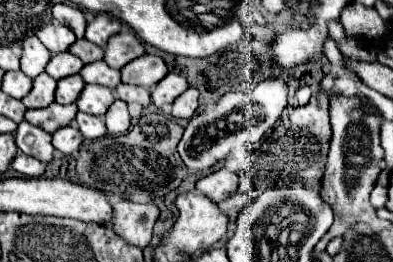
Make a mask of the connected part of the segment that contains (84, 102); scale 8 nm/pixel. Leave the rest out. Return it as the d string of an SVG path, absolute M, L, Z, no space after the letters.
M85 85L85 89L81 91L81 95L77 99L77 107L79 107L79 111L101 117L101 115L105 115L105 111L113 103L113 99L115 99L113 89L103 87L103 85Z

